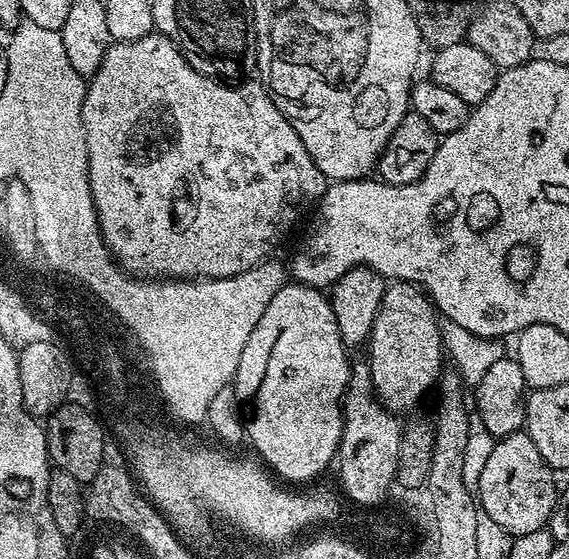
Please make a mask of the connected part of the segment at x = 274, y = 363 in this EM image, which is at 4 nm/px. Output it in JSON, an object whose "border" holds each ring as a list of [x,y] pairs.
{"border":[[[298,283],[283,285],[281,291],[273,295],[269,307],[265,307],[265,315],[261,315],[257,327],[253,327],[245,351],[241,351],[233,388],[245,422],[245,437],[284,482],[303,483],[299,481],[311,481],[321,476],[334,459],[335,452],[341,449],[345,437],[345,409],[339,406],[339,400],[351,377],[347,353],[349,349],[341,339],[330,300],[314,285]]]}

